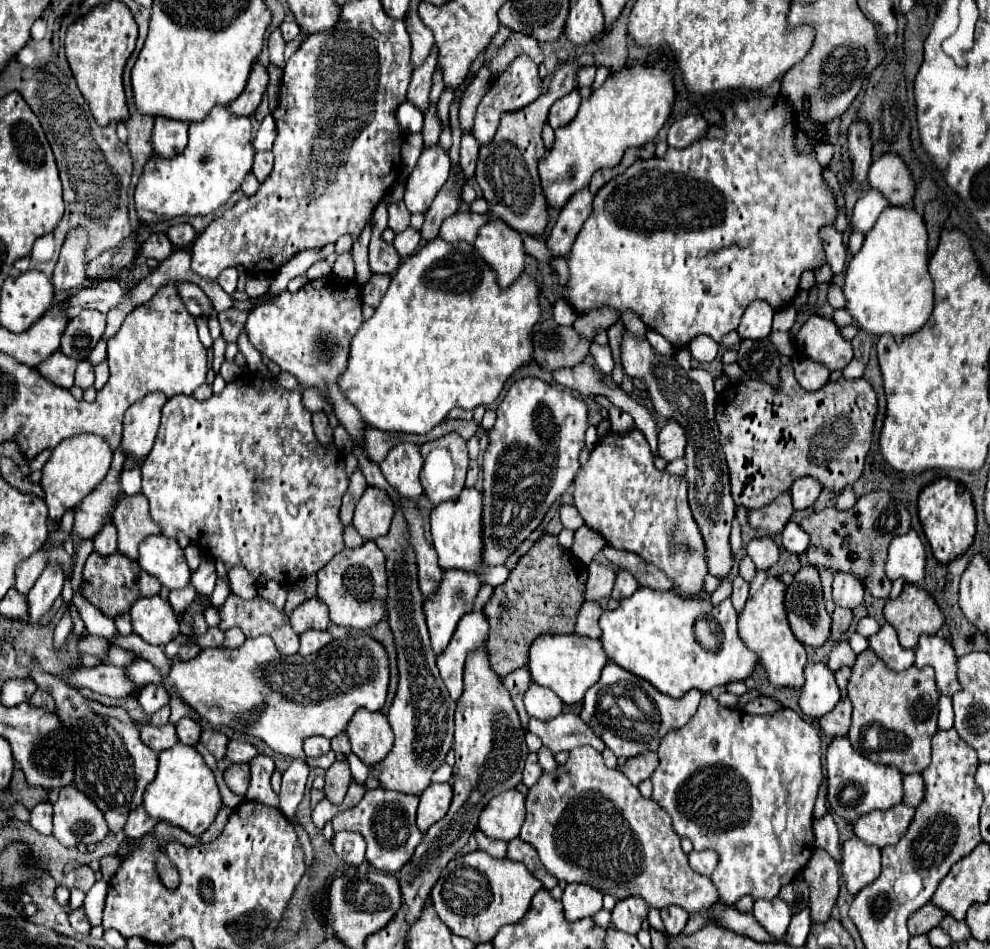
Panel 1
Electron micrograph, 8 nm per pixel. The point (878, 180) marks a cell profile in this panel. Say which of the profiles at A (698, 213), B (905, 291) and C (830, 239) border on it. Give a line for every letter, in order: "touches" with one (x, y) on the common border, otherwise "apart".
A: apart
B: touches (901, 206)
C: apart

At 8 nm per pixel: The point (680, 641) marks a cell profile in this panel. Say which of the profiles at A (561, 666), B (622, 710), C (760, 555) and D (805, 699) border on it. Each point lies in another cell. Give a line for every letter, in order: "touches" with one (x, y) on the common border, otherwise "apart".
A: touches (604, 650)
B: touches (652, 684)
C: apart
D: apart

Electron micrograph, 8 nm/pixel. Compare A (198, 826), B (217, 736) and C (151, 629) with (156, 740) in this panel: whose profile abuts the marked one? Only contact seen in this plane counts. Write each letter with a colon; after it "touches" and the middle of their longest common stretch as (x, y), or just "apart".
A: touches (169, 748)
B: apart
C: apart

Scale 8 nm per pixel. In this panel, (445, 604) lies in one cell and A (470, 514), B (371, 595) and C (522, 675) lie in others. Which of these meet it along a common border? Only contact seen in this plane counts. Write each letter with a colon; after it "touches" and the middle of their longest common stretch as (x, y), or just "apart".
A: touches (461, 567)
B: apart
C: apart

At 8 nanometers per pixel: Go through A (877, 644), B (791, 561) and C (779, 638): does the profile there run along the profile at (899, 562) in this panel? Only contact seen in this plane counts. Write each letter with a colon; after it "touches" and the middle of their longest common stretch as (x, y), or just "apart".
A: apart
B: apart
C: apart

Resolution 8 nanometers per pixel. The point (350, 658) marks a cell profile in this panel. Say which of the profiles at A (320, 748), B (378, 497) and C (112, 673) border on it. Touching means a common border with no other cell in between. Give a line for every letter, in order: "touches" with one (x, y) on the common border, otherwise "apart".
A: touches (311, 736)
B: apart
C: touches (131, 680)

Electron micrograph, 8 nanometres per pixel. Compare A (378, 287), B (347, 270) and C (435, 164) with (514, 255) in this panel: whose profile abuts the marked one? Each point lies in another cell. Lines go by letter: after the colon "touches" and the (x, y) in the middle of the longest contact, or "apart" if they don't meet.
A: apart
B: apart
C: apart

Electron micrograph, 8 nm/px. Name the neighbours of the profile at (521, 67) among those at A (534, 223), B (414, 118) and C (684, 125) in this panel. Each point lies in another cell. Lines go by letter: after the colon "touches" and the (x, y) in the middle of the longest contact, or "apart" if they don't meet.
A: touches (505, 114)
B: apart
C: apart

